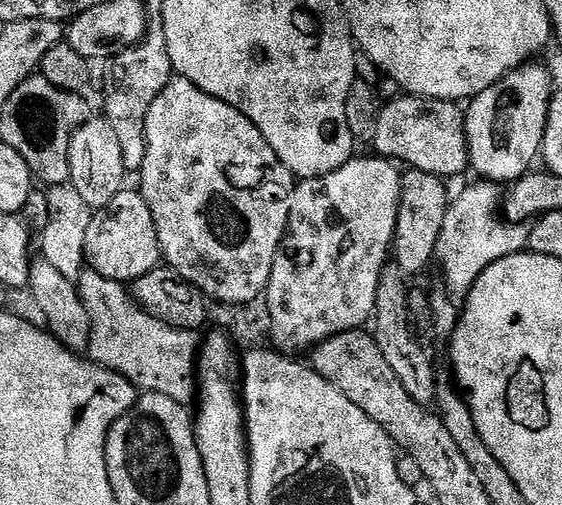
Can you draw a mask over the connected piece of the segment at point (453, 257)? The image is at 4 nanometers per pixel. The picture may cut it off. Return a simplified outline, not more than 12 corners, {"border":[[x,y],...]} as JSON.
{"border":[[493,182],[451,199],[436,264],[465,305],[492,262],[523,251],[525,223],[498,220]]}

